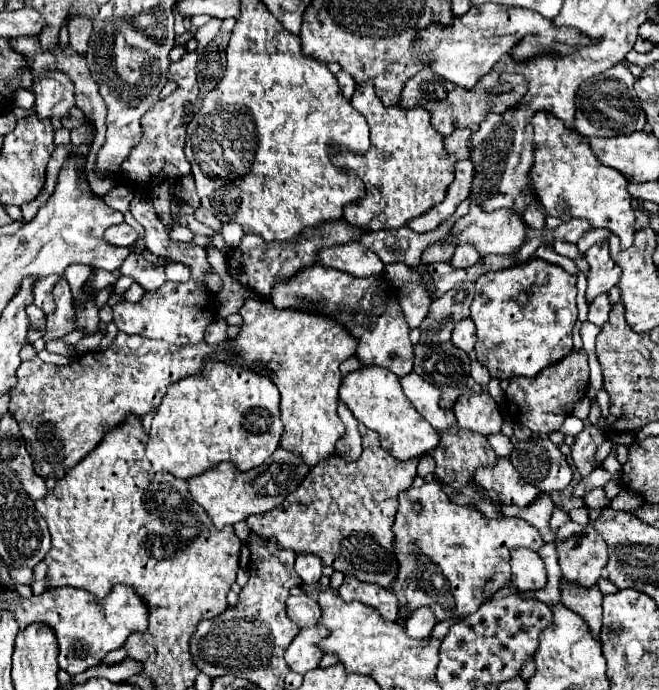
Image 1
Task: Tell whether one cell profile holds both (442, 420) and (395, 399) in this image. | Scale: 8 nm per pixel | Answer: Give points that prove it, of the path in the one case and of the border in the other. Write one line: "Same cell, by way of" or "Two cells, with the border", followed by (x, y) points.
Two cells, with the border (400, 381), (404, 395), (408, 397), (416, 411), (422, 417), (425, 417), (426, 421), (434, 429), (440, 431)

